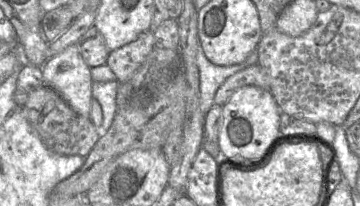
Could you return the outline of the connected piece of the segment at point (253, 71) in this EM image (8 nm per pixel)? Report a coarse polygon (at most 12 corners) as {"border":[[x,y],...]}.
{"border":[[255,64],[228,77],[216,91],[223,106],[247,85],[269,91],[267,71]]}

